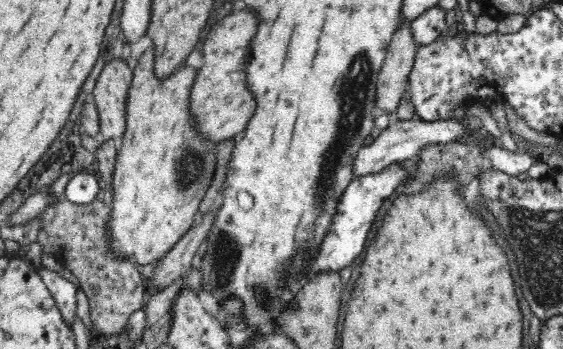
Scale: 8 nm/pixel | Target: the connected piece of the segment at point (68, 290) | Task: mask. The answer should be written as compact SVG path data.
M42 267L38 273L51 291L51 296L55 300L57 309L61 311L65 325L73 331L75 318L78 316L75 285L45 267Z

